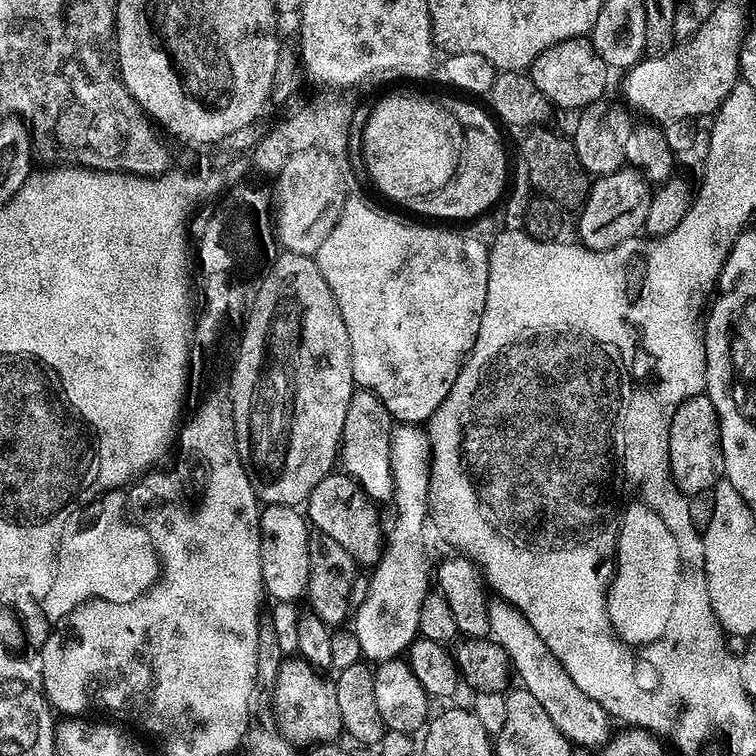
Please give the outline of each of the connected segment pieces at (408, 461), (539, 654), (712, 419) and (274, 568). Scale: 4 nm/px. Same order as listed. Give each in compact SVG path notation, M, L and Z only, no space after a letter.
M397 425L390 438L390 468L396 504L396 520L392 529L387 529L380 561L371 572L368 580L367 597L357 605L352 618L352 631L358 638L361 657L377 664L384 660L393 660L403 655L419 635L419 611L422 602L430 591L430 564L426 562L424 546L424 520L430 514L431 501L431 437L419 425Z
M492 598L488 601L488 613L490 614L488 636L504 649L515 675L516 672L520 675L519 683L527 692L534 694L534 698L538 698L542 710L546 710L546 714L550 714L551 720L554 721L554 726L558 726L558 730L562 730L564 737L577 749L603 748L614 732L614 727L612 728L614 720L608 711L598 706L594 698L582 694L578 686L574 686L574 680L566 674L562 664L554 658L546 644L542 642L542 638L538 638L534 628L526 622L526 618L517 608L502 599Z
M706 394L686 398L674 410L674 418L670 422L670 470L678 490L685 496L692 497L699 492L711 492L724 476L724 459L720 445L720 423L718 414L714 410L714 402Z
M269 504L259 509L262 582L265 593L281 604L299 601L299 596L301 599L308 591L310 525L301 513L299 516L296 512L299 511L290 504Z

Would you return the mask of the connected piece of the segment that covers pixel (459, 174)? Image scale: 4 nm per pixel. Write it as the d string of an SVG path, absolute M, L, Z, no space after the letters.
M472 128L467 129L463 135L464 140L462 136L456 158L456 172L446 182L446 186L421 196L419 200L411 201L410 208L420 215L417 217L427 218L432 222L469 222L497 207L496 203L504 192L504 183L508 180L508 156L495 135Z

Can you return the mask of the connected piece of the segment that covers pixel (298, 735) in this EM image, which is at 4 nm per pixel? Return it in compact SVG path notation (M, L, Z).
M303 658L285 659L280 666L276 691L273 693L276 724L280 733L300 750L319 743L339 741L339 736L344 732L342 714L338 710L336 685L331 679L323 680L320 676L323 675Z

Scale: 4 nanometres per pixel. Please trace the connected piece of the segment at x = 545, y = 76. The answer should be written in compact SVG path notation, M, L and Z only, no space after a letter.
M577 38L563 40L542 50L542 54L534 58L530 75L534 86L548 99L549 105L583 110L603 97L600 95L608 84L610 69L592 48L591 39Z

